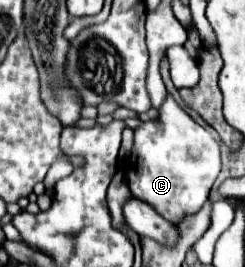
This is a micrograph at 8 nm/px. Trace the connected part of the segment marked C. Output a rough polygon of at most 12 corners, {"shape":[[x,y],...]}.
{"shape":[[168,94],[134,130],[134,198],[178,224],[208,200],[220,146]]}

